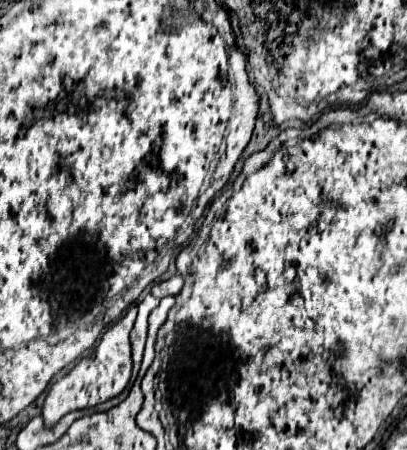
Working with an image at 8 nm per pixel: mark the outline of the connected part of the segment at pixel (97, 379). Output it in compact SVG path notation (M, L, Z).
M131 306L127 310L127 314L103 334L95 352L91 356L83 358L67 376L63 376L59 382L55 382L51 386L51 390L45 398L45 404L43 404L45 426L55 426L59 422L59 418L65 416L67 412L97 406L97 404L107 402L107 400L111 400L111 398L115 398L117 394L123 392L123 388L127 386L127 382L131 378L129 332L133 330L135 316L137 316L137 306Z

